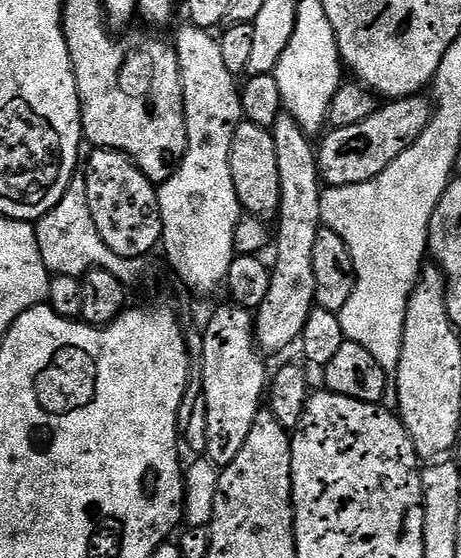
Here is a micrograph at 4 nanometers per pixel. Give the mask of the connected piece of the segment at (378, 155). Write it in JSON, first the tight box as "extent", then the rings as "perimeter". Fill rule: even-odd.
{"extent":[317,99,434,187],"perimeter":[[[396,99],[379,106],[368,117],[368,121],[360,121],[360,125],[327,130],[321,136],[320,146],[317,148],[318,169],[323,184],[326,187],[360,185],[384,173],[384,169],[388,169],[392,161],[396,161],[400,153],[404,153],[404,149],[411,147],[424,133],[424,129],[428,129],[430,118],[434,116],[434,107],[431,100],[427,99]]]}

